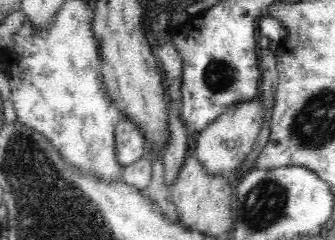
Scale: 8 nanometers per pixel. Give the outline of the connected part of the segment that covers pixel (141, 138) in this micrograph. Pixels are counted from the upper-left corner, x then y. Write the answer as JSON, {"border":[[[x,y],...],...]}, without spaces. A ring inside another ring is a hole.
{"border":[[[123,117],[117,123],[115,127],[115,156],[122,168],[135,163],[136,159],[144,155],[146,145],[145,132],[132,120]]]}

